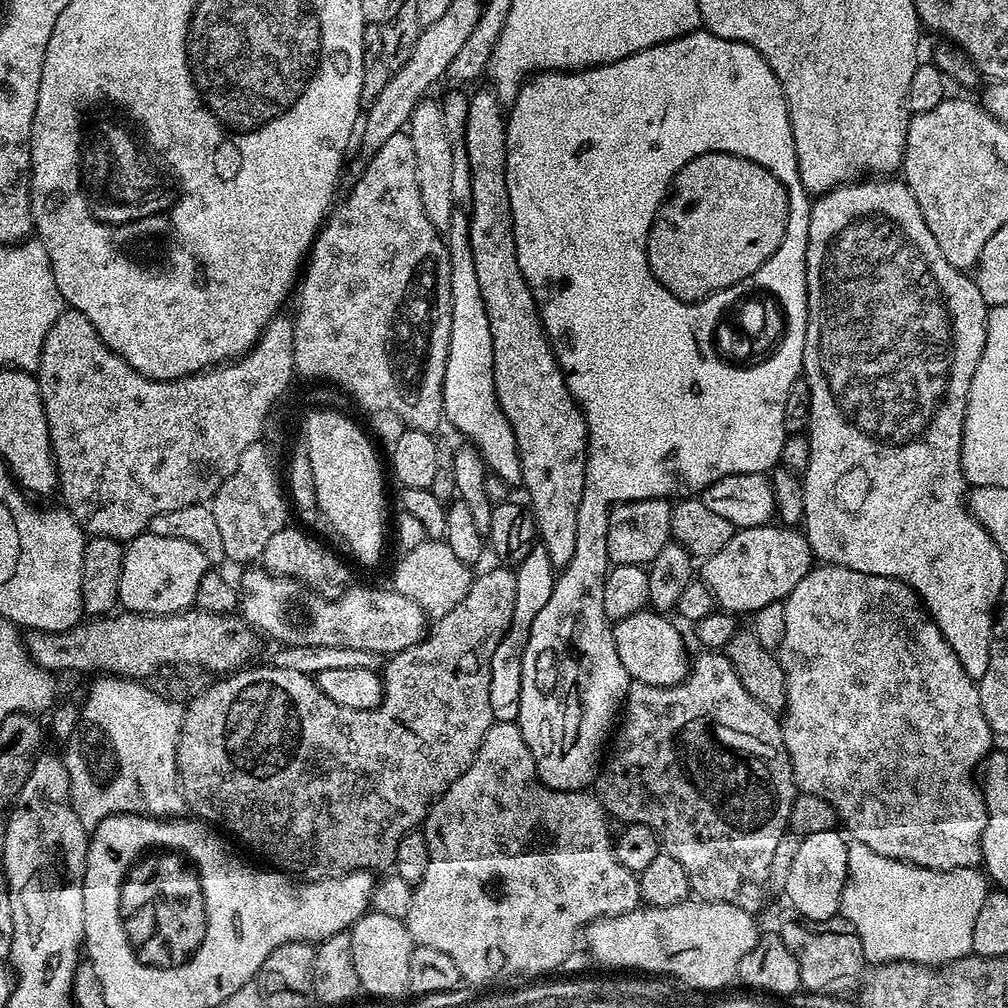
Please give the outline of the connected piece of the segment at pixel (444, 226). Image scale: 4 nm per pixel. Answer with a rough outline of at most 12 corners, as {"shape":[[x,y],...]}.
{"shape":[[421,99],[408,120],[422,210],[440,233],[454,218],[442,110]]}

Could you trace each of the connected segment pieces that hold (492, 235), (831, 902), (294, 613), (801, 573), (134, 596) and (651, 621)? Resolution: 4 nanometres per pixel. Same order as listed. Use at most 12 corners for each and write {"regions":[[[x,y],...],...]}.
{"regions":[[[468,97],[470,250],[535,535],[578,543],[588,427],[518,266],[506,116]],[[810,834],[788,864],[789,905],[811,920],[840,911],[849,841]],[[252,566],[238,608],[294,648],[389,656],[426,635],[424,611],[391,587],[328,600]],[[736,530],[707,557],[723,611],[787,600],[812,571],[803,531]],[[147,530],[127,541],[119,607],[172,616],[195,605],[208,559]],[[667,615],[615,621],[618,658],[633,681],[670,686],[690,656]]]}

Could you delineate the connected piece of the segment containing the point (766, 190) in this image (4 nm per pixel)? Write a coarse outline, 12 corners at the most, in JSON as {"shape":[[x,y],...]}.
{"shape":[[729,152],[682,166],[648,231],[680,300],[780,249],[788,192]]}

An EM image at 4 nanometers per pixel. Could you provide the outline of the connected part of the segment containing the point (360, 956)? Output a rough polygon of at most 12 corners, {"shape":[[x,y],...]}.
{"shape":[[367,911],[350,929],[365,993],[408,992],[414,941],[398,918]]}

